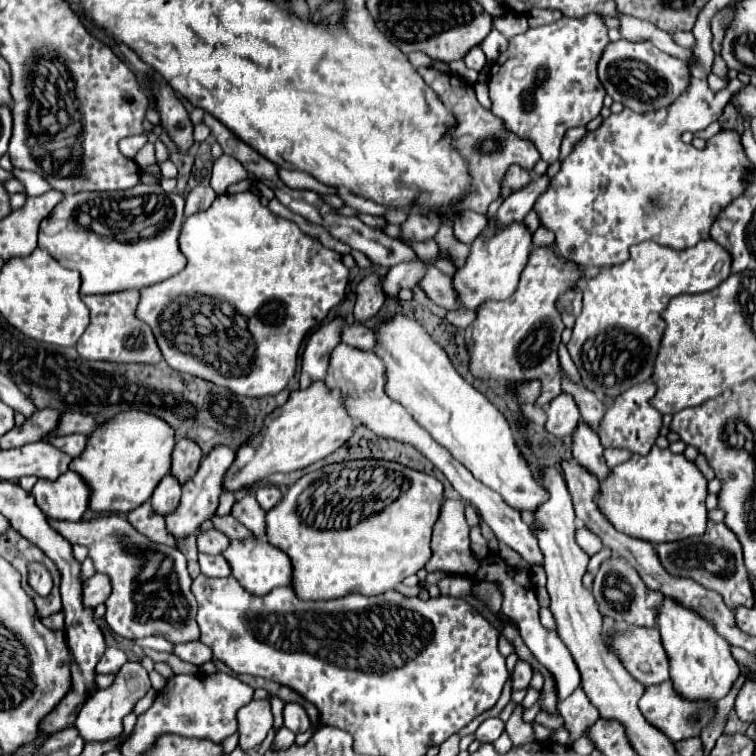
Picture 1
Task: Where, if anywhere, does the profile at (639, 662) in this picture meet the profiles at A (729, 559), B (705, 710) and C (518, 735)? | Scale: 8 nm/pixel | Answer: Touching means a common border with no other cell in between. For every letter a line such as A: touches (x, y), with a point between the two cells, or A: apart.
A: apart
B: touches (657, 683)
C: apart

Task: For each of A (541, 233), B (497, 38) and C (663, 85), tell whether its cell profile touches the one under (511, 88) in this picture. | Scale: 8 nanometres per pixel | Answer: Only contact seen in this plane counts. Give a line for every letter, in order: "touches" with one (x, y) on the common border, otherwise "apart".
A: apart
B: touches (501, 52)
C: touches (597, 68)

